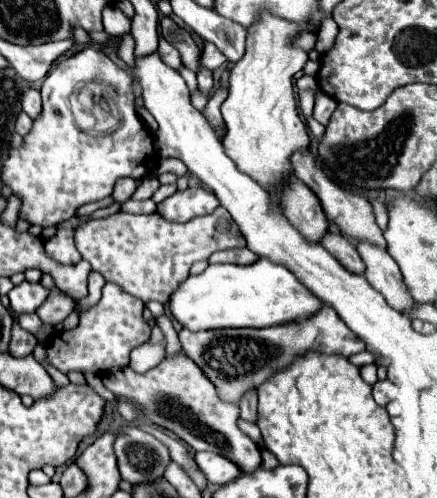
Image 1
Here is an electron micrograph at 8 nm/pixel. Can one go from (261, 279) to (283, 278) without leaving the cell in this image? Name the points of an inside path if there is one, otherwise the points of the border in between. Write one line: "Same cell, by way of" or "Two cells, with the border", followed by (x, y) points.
Same cell, by way of (284, 275)

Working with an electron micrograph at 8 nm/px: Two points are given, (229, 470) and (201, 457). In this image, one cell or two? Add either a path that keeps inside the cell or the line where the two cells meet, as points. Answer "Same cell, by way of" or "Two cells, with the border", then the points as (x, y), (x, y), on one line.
Same cell, by way of (210, 466)

